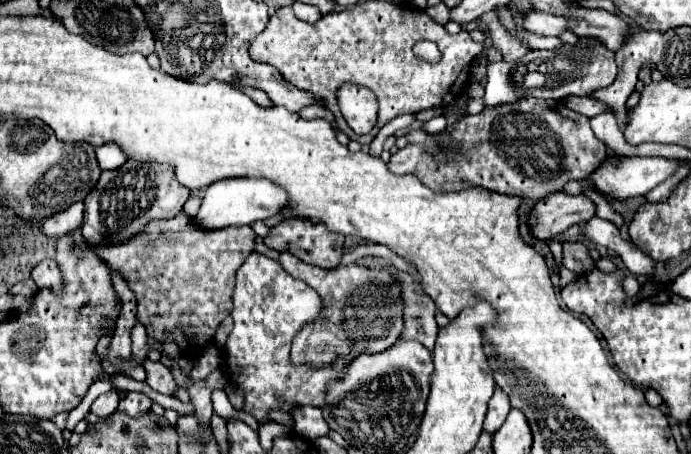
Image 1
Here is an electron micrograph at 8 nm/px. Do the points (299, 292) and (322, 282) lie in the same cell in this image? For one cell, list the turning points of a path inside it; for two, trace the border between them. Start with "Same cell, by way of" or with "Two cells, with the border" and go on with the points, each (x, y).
Two cells, with the border (285, 269), (296, 279), (304, 280), (304, 283), (310, 285), (312, 289), (315, 289), (320, 294), (324, 304), (323, 312)

